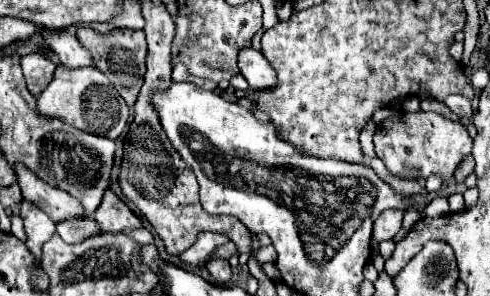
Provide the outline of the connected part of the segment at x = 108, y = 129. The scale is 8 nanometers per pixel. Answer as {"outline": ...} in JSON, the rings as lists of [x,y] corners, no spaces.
{"outline":[[[59,64],[51,84],[37,96],[37,112],[47,118],[59,118],[83,132],[93,132],[107,138],[117,138],[129,118],[129,108],[109,78],[97,68],[69,68]]]}

